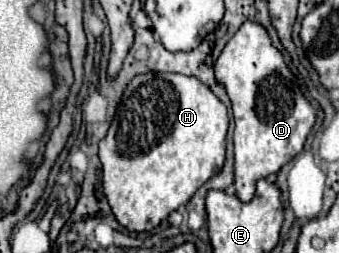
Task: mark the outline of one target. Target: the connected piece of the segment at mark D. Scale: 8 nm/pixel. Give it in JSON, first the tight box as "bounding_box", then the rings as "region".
{"bounding_box":[214,21,316,203],"region":[[[246,21],[234,33],[234,37],[226,43],[222,55],[218,57],[218,61],[214,65],[214,77],[216,77],[216,83],[226,89],[230,103],[232,103],[234,121],[236,121],[236,129],[234,129],[234,187],[236,187],[236,197],[246,203],[254,197],[254,189],[256,189],[258,179],[264,179],[272,173],[278,173],[282,165],[286,165],[290,159],[294,159],[302,151],[304,141],[306,141],[310,129],[314,127],[316,109],[304,99],[288,65],[282,59],[282,53],[272,47],[266,29],[256,21]]]}

